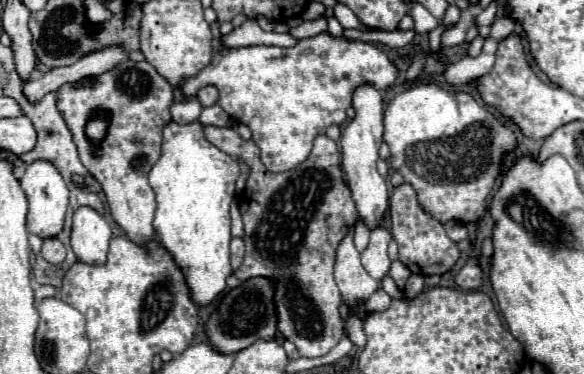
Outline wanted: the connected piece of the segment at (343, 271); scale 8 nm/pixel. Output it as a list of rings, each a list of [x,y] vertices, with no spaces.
[[[352,229],[338,245],[334,275],[336,275],[336,285],[340,287],[342,299],[348,303],[366,301],[378,289],[378,281],[374,281],[360,263],[360,253],[352,243]]]

